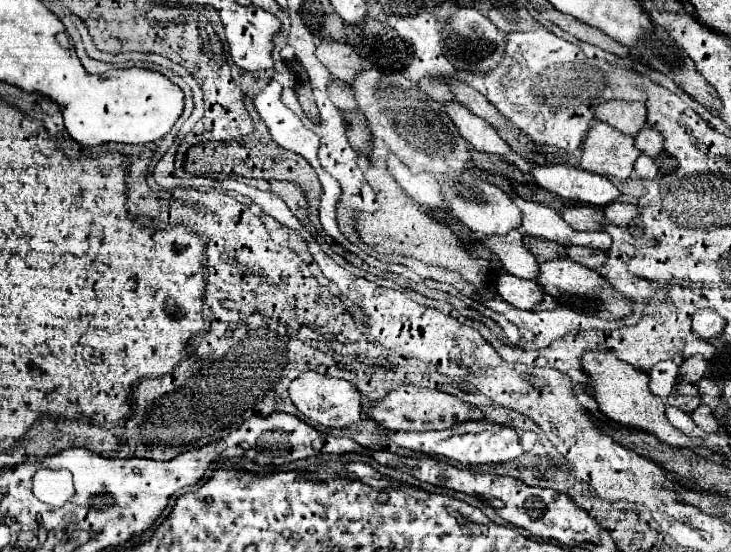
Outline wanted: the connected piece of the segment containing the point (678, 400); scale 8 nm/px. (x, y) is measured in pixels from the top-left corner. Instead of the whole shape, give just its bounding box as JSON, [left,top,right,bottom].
[667,383,701,413]

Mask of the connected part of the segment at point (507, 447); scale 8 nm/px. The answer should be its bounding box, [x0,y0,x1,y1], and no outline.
[379,427,523,465]

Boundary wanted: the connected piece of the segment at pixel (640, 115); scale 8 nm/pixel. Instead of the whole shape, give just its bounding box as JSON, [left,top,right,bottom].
[595,99,647,135]

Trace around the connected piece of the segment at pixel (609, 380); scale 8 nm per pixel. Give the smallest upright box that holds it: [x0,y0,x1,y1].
[583,351,705,449]

